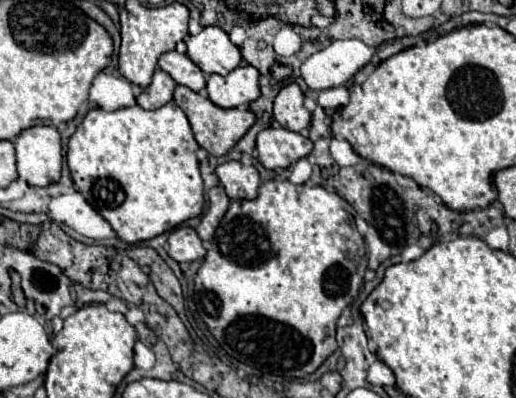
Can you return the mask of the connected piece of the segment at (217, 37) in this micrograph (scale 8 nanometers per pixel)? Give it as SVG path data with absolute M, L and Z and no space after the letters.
M206 26L200 34L190 36L186 46L190 60L206 74L226 76L242 62L240 48L230 42L220 26Z

